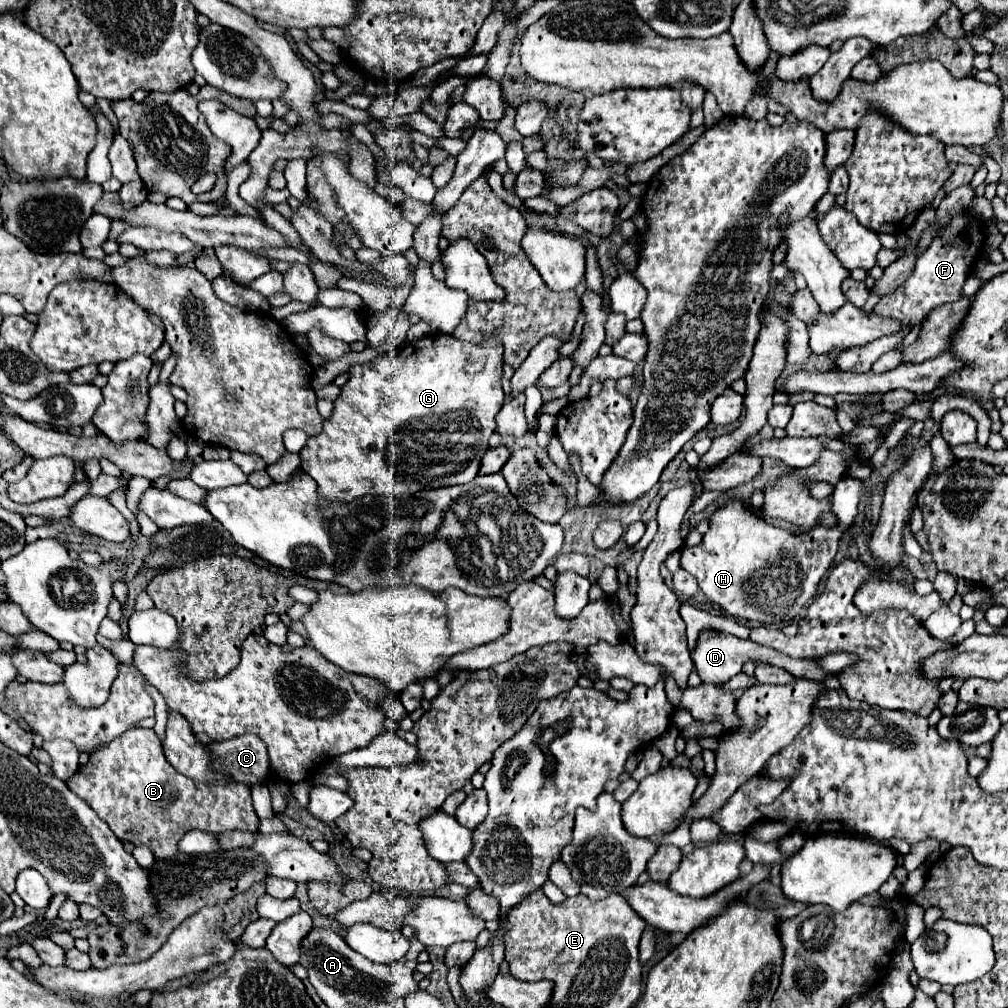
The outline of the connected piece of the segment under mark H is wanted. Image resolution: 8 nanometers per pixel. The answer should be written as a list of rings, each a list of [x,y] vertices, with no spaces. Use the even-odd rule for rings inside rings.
[[[844,477],[835,486],[833,493],[833,512],[837,516],[838,524],[831,528],[813,529],[803,535],[801,533],[793,535],[785,529],[773,527],[767,521],[763,521],[759,515],[755,515],[745,501],[731,499],[709,515],[709,529],[703,535],[701,543],[695,547],[685,547],[681,551],[681,567],[691,575],[695,575],[707,599],[717,603],[731,617],[747,619],[753,623],[765,623],[765,625],[795,619],[809,605],[807,601],[813,601],[821,577],[827,573],[827,569],[835,559],[837,543],[841,535],[853,525],[858,514],[858,504],[865,494],[866,489],[860,480]]]

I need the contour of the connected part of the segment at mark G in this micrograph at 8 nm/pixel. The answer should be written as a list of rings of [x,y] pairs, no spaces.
[[[431,333],[379,359],[353,365],[349,369],[351,379],[333,401],[335,409],[331,417],[325,419],[323,431],[309,437],[307,445],[301,449],[301,467],[317,481],[321,497],[347,503],[363,495],[397,497],[421,489],[473,481],[481,457],[489,449],[487,441],[497,427],[495,417],[505,401],[501,387],[503,365],[501,341],[493,341],[491,337],[485,345],[469,345],[467,341],[457,341],[457,337],[443,333]]]

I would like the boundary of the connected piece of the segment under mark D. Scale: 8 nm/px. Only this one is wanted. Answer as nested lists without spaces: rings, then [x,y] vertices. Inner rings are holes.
[[[701,631],[701,635],[697,637],[697,645],[691,651],[691,659],[693,659],[693,665],[695,665],[701,681],[713,681],[715,685],[727,683],[731,677],[741,673],[741,669],[747,661],[755,661],[757,665],[759,663],[777,665],[777,667],[787,669],[795,677],[807,677],[807,679],[813,679],[813,681],[823,681],[823,677],[827,675],[813,659],[793,659],[789,655],[783,655],[779,651],[757,645],[749,639],[739,639],[739,637],[735,637],[731,633],[723,633],[723,631]]]

